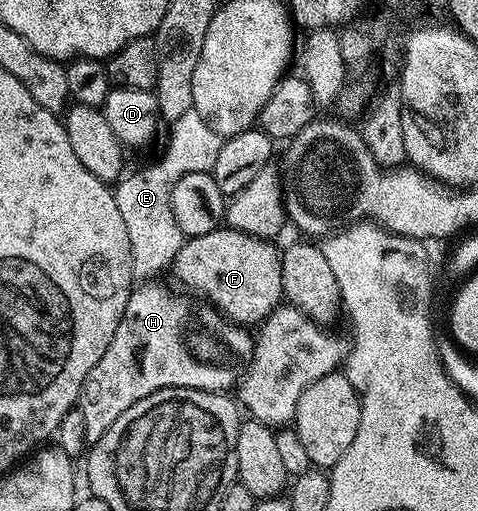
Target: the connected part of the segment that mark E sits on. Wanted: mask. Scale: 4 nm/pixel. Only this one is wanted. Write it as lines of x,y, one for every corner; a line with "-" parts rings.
193,108
183,111
179,119
171,122
169,129
169,146
165,149
166,165
162,169
149,169
146,173
130,172
115,185
113,198
115,203
119,203
119,215
123,215
123,223
127,223
127,239
131,239
131,255
138,270
157,269
174,256
181,232
179,223
175,223
175,214
171,212
173,185
185,173
212,171
221,150
223,139

